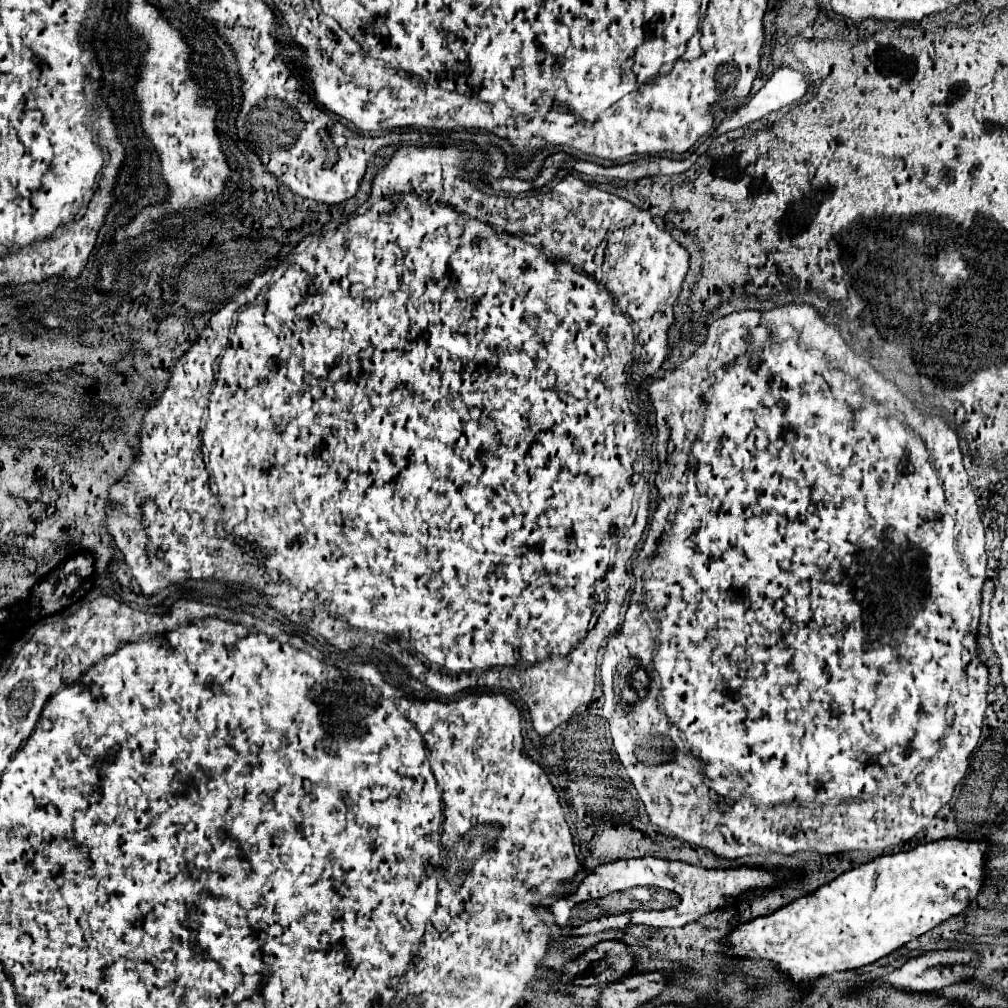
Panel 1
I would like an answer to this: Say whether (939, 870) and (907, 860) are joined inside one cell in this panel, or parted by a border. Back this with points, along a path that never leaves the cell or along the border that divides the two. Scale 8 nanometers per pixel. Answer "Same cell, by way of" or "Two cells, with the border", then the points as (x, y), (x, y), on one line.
Same cell, by way of (923, 861)

